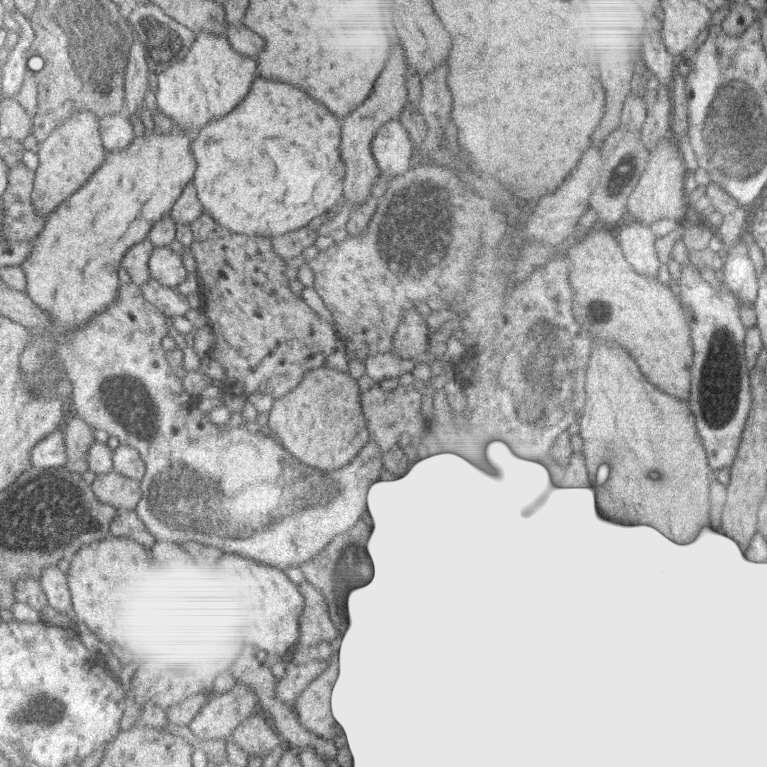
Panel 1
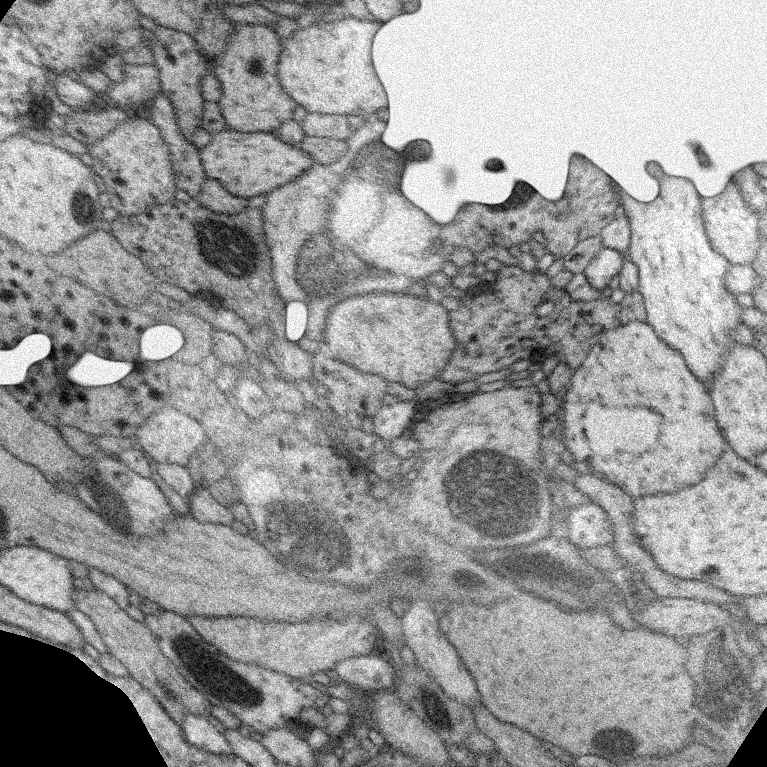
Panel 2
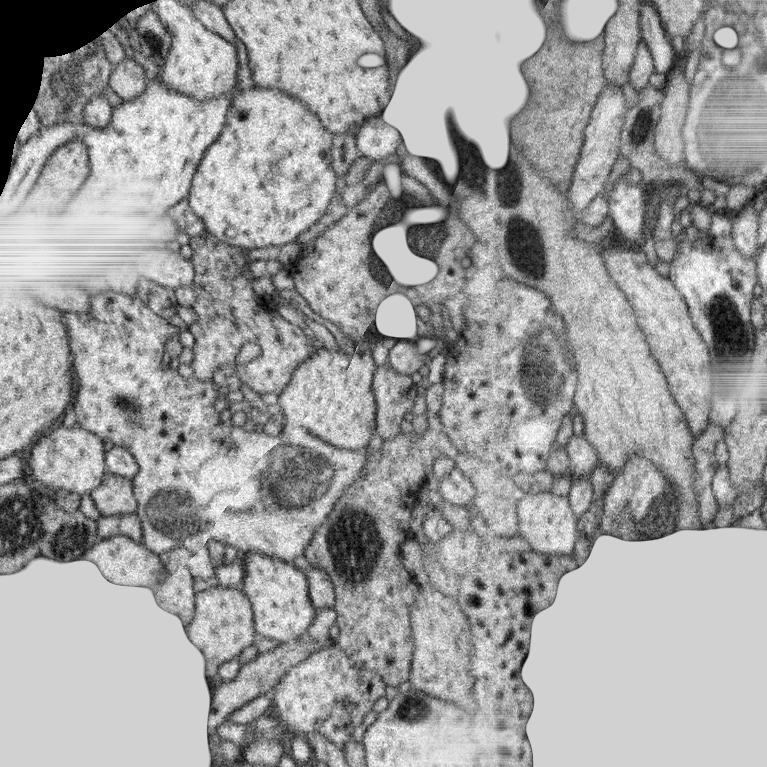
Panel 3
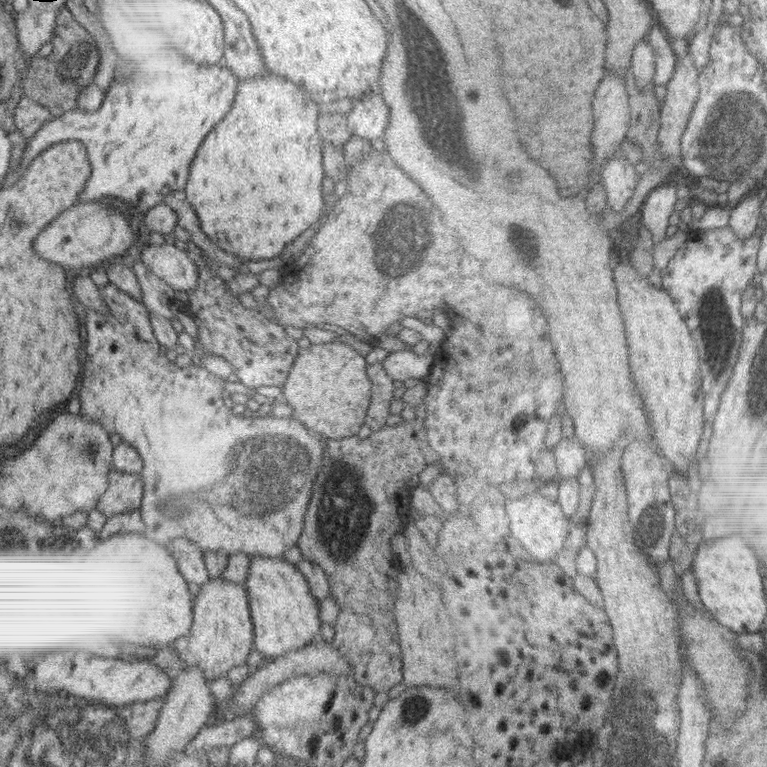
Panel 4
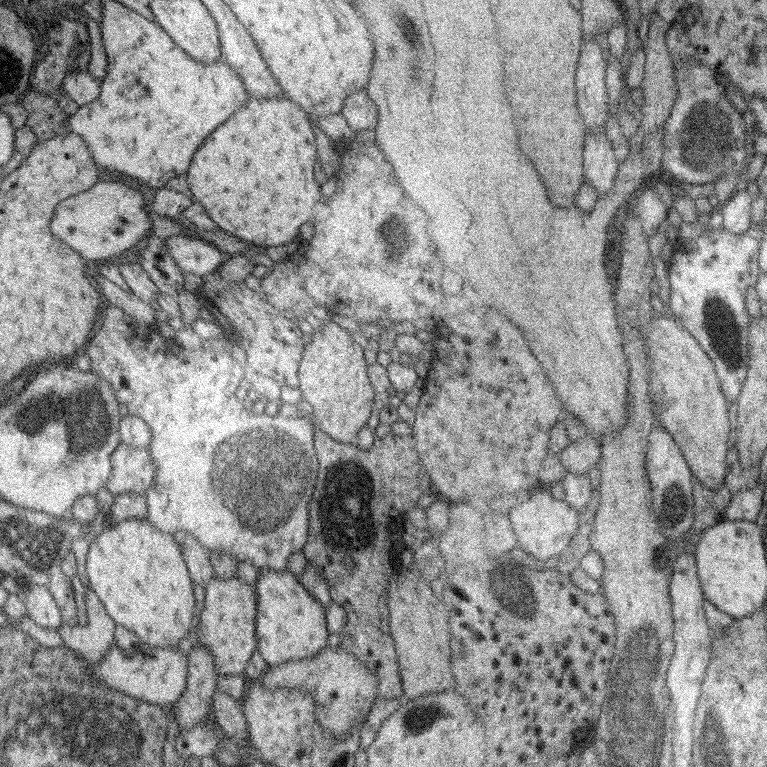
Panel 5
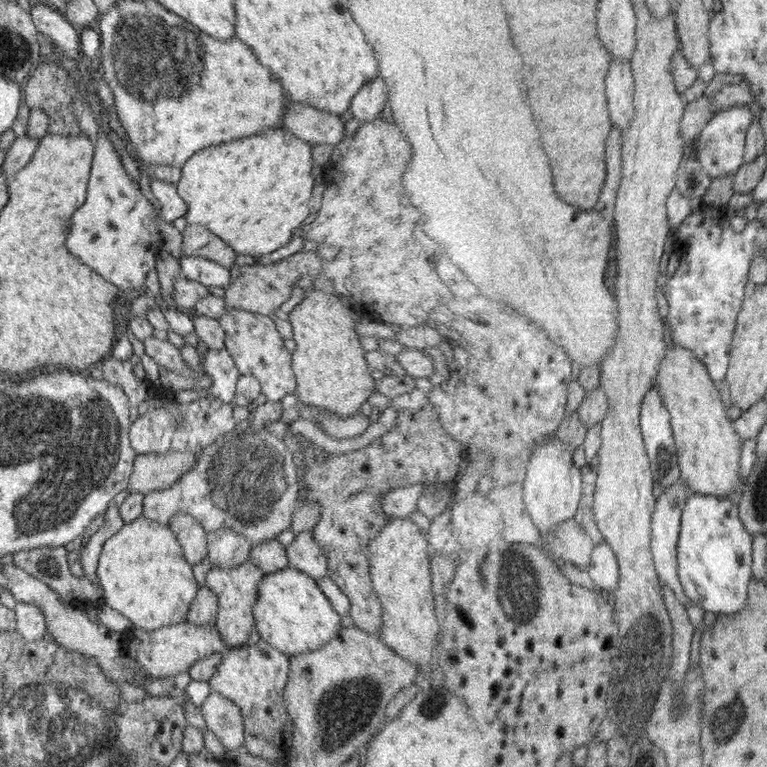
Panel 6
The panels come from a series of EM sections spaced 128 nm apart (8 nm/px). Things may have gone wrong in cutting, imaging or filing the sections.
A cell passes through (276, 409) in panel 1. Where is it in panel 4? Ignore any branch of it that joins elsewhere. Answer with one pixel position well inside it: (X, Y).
(327, 388)

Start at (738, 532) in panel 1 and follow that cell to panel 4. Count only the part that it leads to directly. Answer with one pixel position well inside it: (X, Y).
(760, 382)

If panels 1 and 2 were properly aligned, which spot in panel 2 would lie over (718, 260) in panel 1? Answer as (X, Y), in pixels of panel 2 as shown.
(300, 730)

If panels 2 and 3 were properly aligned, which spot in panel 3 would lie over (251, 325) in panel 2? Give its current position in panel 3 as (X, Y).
(403, 505)

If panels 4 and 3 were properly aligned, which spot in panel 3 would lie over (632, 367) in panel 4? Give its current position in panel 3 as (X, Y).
(644, 360)

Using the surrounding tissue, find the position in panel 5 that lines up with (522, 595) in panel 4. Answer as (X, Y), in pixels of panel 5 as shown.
(525, 604)

